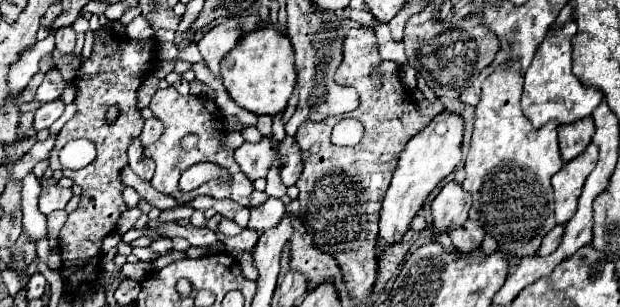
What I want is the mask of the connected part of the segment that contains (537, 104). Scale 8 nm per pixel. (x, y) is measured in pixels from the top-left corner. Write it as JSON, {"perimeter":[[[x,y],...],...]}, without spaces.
{"perimeter":[[[571,19],[561,29],[551,29],[543,39],[541,47],[537,49],[529,69],[525,71],[525,89],[521,97],[521,109],[525,117],[533,123],[533,127],[545,125],[549,119],[557,119],[559,123],[573,123],[579,121],[603,101],[603,93],[597,87],[583,85],[571,73],[571,37],[573,33],[563,29],[575,29],[577,23]]]}

